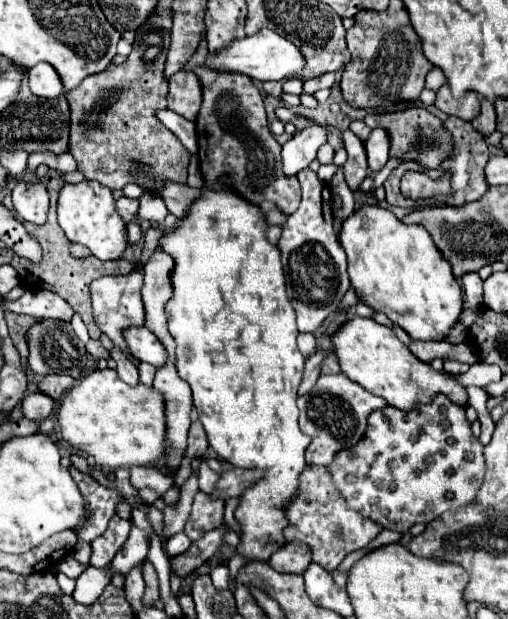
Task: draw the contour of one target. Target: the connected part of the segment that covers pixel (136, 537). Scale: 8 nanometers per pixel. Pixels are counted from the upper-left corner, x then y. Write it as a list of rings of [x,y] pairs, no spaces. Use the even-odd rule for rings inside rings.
[[[132,527],[128,541],[122,545],[122,551],[118,551],[116,559],[110,563],[110,575],[128,575],[132,567],[140,565],[148,555],[148,533]]]

